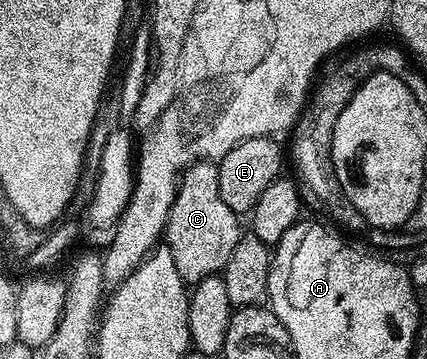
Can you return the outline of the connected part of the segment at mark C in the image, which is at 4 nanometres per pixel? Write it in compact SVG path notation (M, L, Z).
M215 162L195 163L180 176L180 188L176 191L162 239L170 249L170 257L174 257L174 265L178 265L178 273L185 284L195 285L206 277L223 272L242 234L240 219L241 216L222 201Z

